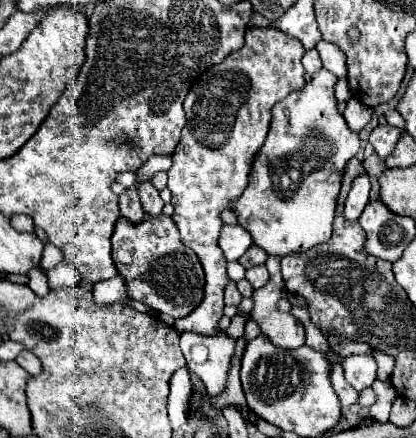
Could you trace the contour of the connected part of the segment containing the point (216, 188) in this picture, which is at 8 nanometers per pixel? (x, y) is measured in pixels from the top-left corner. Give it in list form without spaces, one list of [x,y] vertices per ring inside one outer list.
[[[251,27],[245,33],[245,45],[233,53],[229,53],[221,63],[213,65],[211,69],[205,69],[205,73],[201,73],[185,101],[183,101],[183,109],[185,109],[185,117],[187,117],[187,127],[183,127],[181,133],[181,141],[175,149],[175,153],[171,155],[173,165],[167,171],[167,189],[173,195],[173,221],[181,233],[181,241],[185,247],[193,249],[205,269],[205,299],[201,301],[201,305],[187,317],[177,319],[175,321],[175,329],[179,333],[183,331],[195,331],[201,335],[217,335],[219,333],[219,319],[223,317],[223,289],[229,283],[227,277],[227,261],[223,257],[223,251],[217,245],[219,239],[219,231],[223,227],[223,221],[219,219],[219,213],[223,209],[231,207],[231,201],[235,201],[235,197],[239,197],[243,193],[243,189],[247,187],[247,177],[251,171],[251,163],[255,153],[259,151],[259,147],[263,145],[267,133],[269,133],[269,121],[271,121],[271,109],[277,101],[281,101],[285,95],[289,95],[291,91],[297,91],[305,85],[303,79],[303,65],[301,65],[301,57],[303,57],[305,49],[301,45],[299,39],[285,35],[279,29],[271,29],[271,27]]]

